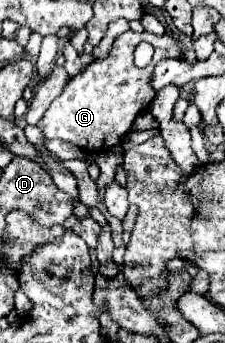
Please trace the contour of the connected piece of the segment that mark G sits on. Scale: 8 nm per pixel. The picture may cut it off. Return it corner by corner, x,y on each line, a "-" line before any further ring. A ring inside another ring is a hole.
128,29
126,33
114,39
108,57
94,59
90,65
86,65
76,77
72,77
66,83
62,95
52,101
52,105
40,119
38,127
42,129
46,139
62,139
72,145
78,145
88,153
112,149
116,143
124,139
124,135
132,127
132,119
136,119
136,113
144,111
154,99
156,89
150,85
154,67
162,59
178,59
180,55
182,55
182,47
178,39
174,39
170,33
158,37
148,31
136,33
-
142,41
154,45
154,57
148,67
138,69
134,65
132,53
136,45

